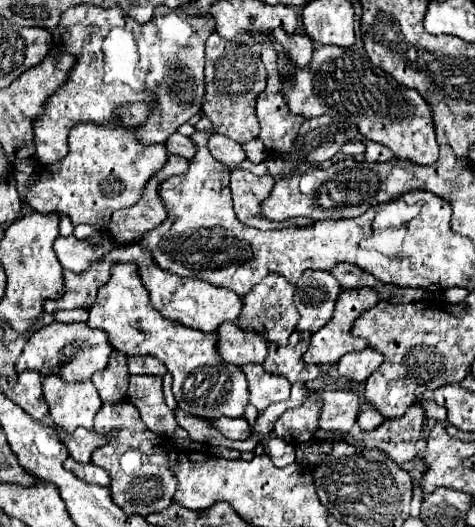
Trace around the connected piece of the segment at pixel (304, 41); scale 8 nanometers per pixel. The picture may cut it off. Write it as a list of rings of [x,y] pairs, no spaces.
[[[274,29],[272,35],[274,35],[278,47],[288,55],[288,59],[296,67],[306,67],[310,63],[310,57],[314,51],[314,41],[304,31],[286,33],[284,29]]]

